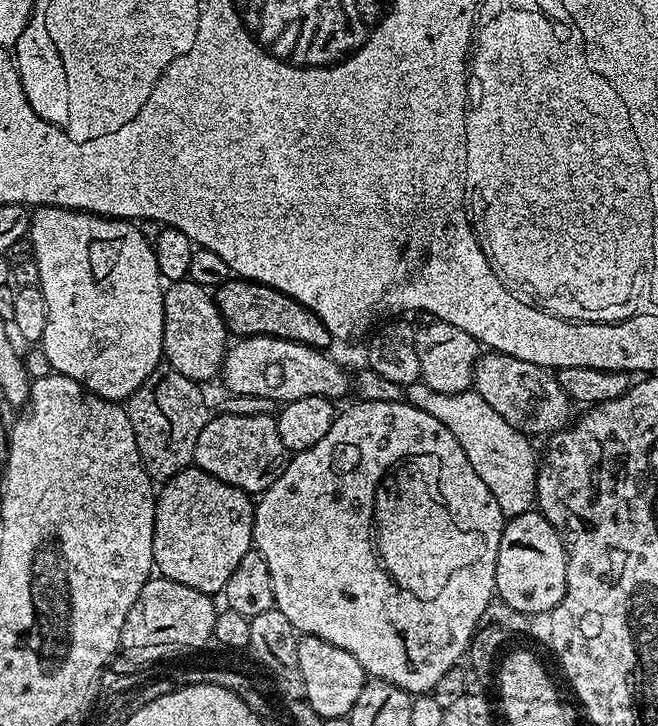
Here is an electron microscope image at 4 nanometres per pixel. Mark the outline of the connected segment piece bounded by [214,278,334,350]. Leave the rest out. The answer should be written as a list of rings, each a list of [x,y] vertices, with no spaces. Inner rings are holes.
[[[229,278],[215,289],[214,299],[224,319],[224,325],[233,337],[273,336],[279,340],[289,340],[321,350],[333,347],[330,330],[326,330],[318,314],[314,314],[304,304],[299,304],[293,296],[282,294],[270,286],[243,278]]]

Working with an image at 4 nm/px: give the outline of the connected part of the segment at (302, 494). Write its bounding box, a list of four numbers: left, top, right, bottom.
[252,400,506,694]

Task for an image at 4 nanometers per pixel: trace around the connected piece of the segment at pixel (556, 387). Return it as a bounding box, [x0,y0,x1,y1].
[472,350,574,438]

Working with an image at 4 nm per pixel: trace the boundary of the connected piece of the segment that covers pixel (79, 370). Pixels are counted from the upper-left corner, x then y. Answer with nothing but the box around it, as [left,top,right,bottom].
[27,207,165,401]

